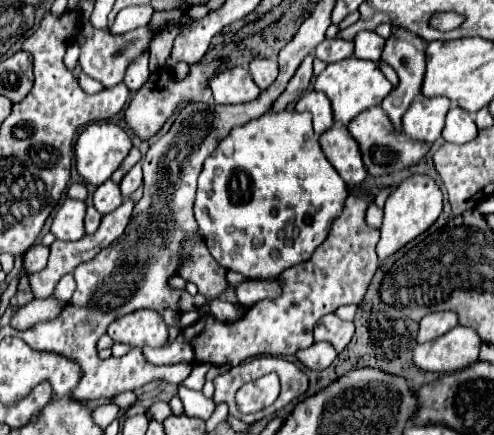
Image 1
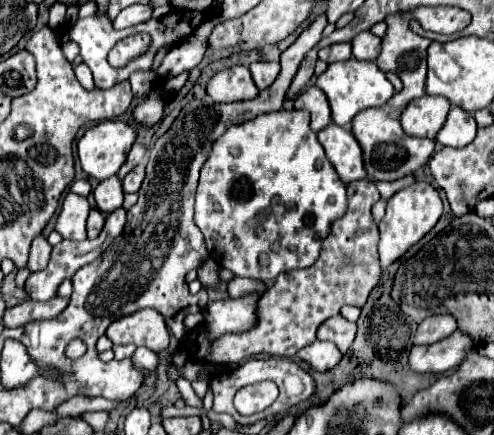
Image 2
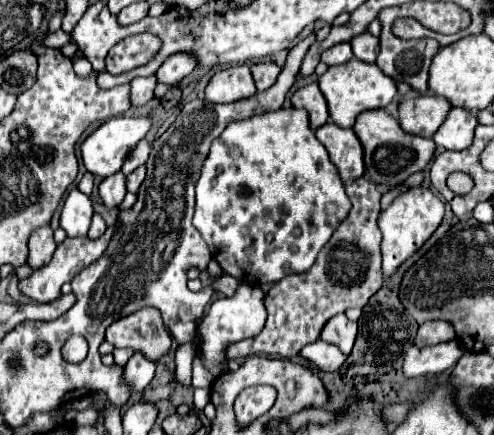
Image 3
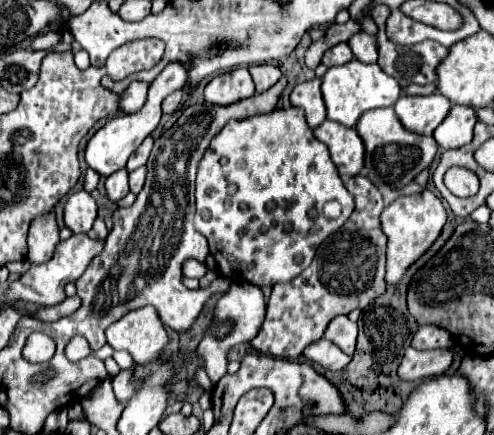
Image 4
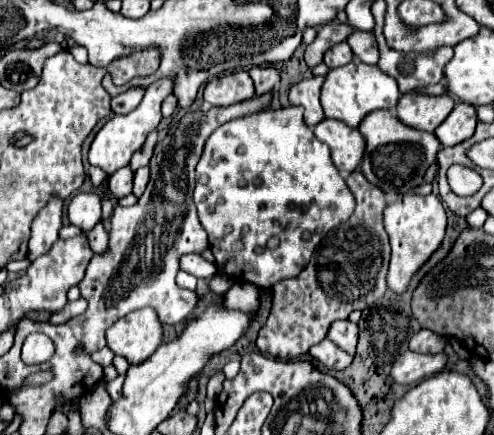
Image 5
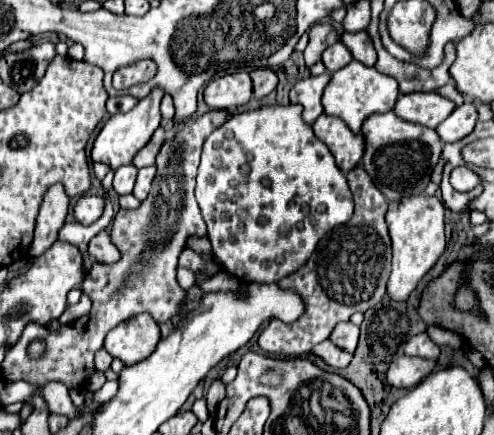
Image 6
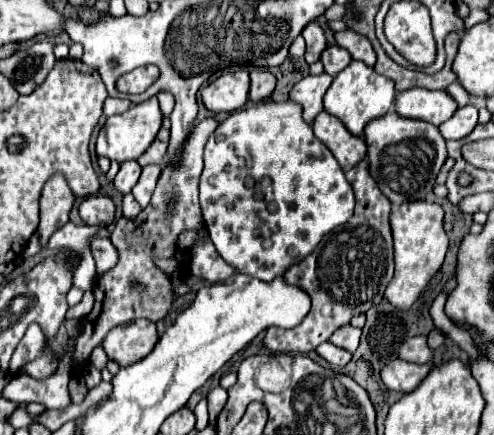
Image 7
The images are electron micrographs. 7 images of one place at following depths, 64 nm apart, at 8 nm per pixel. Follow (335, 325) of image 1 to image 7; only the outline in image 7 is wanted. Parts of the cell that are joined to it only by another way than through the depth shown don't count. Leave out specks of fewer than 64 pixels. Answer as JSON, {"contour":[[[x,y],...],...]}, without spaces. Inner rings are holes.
{"contour":[[[348,324],[348,326],[338,328],[338,330],[330,336],[330,342],[332,342],[334,346],[340,346],[340,348],[348,350],[348,352],[356,352],[356,348],[358,348],[358,340],[360,340],[360,334],[362,334],[360,328],[354,328],[354,326]]]}

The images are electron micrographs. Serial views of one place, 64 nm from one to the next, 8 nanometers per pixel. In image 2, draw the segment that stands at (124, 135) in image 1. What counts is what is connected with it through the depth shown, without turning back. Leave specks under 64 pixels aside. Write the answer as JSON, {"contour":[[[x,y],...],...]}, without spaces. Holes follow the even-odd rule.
{"contour":[[[120,118],[100,122],[90,128],[78,142],[78,156],[82,170],[96,180],[114,176],[124,164],[138,132],[140,124]]]}

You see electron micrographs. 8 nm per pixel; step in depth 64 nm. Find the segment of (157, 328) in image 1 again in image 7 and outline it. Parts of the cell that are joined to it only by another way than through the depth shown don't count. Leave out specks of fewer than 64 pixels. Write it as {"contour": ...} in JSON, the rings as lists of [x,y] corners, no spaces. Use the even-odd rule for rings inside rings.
{"contour":[[[140,318],[112,328],[112,332],[104,338],[102,346],[112,362],[120,366],[130,366],[148,356],[156,342],[156,324]]]}

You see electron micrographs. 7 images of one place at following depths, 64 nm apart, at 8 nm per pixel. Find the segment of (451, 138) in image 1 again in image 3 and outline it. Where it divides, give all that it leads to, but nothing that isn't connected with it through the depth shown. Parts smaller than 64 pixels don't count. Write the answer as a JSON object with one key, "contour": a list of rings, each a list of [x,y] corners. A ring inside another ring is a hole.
{"contour":[[[452,108],[432,140],[446,150],[464,150],[472,144],[476,124],[478,120],[472,112],[464,108]]]}

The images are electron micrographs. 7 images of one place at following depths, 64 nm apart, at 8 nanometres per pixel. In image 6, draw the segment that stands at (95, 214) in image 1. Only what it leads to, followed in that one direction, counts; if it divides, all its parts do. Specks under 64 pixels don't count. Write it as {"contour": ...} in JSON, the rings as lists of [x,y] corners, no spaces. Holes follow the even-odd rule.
{"contour":[[[100,232],[90,240],[90,256],[102,264],[114,264],[120,260],[120,252],[114,248],[108,232]]]}

